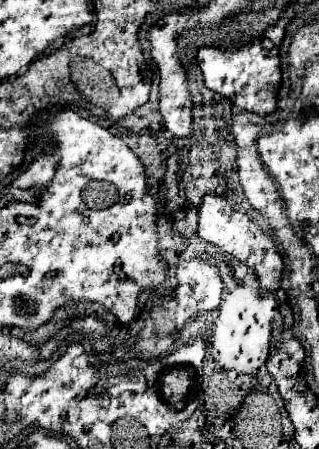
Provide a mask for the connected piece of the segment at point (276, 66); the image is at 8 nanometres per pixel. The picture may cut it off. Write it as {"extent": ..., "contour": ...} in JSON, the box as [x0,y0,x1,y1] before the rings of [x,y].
{"extent":[196,21,286,117],"contour":[[[280,21],[276,27],[268,29],[262,39],[256,39],[238,51],[202,47],[196,59],[198,59],[198,67],[204,73],[206,87],[230,99],[234,105],[238,105],[244,111],[250,111],[262,117],[274,113],[278,107],[278,91],[282,85],[278,47],[284,37],[284,27],[286,27],[284,21]]]}

